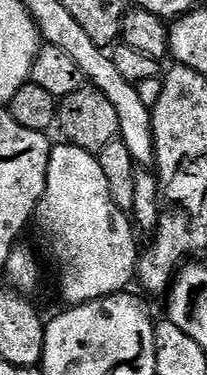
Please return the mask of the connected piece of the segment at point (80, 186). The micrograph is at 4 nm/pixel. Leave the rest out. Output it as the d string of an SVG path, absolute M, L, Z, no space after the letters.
M67 142L57 143L53 147L48 163L46 190L36 210L34 228L40 231L40 240L56 267L60 296L65 300L65 305L75 306L103 296L114 296L123 293L131 280L133 283L138 263L137 233L129 213L123 212L112 200L106 174L102 174L100 161L93 153Z

